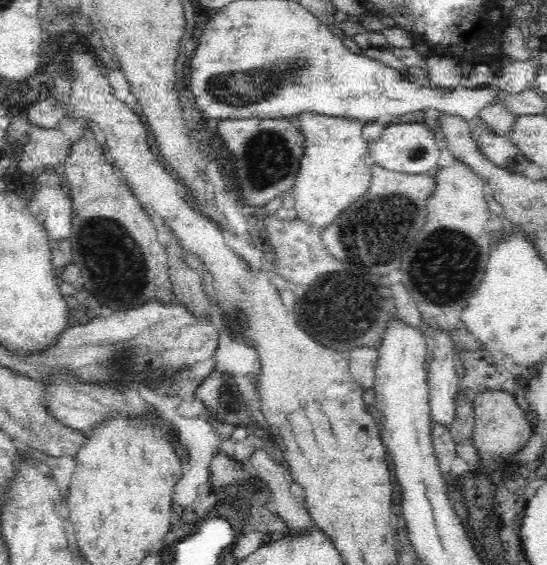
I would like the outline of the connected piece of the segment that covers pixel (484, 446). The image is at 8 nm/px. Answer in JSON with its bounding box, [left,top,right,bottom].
[473,391,531,473]

